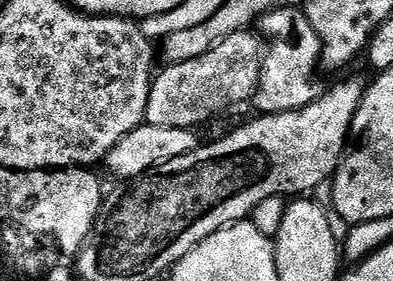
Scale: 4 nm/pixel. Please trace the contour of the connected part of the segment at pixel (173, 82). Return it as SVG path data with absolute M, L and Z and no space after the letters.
M249 29L234 35L226 34L224 38L191 61L170 62L170 67L162 71L160 68L154 74L151 93L147 97L145 123L159 125L159 129L197 129L200 123L252 100L259 85L261 63L265 60L263 40L260 34Z

